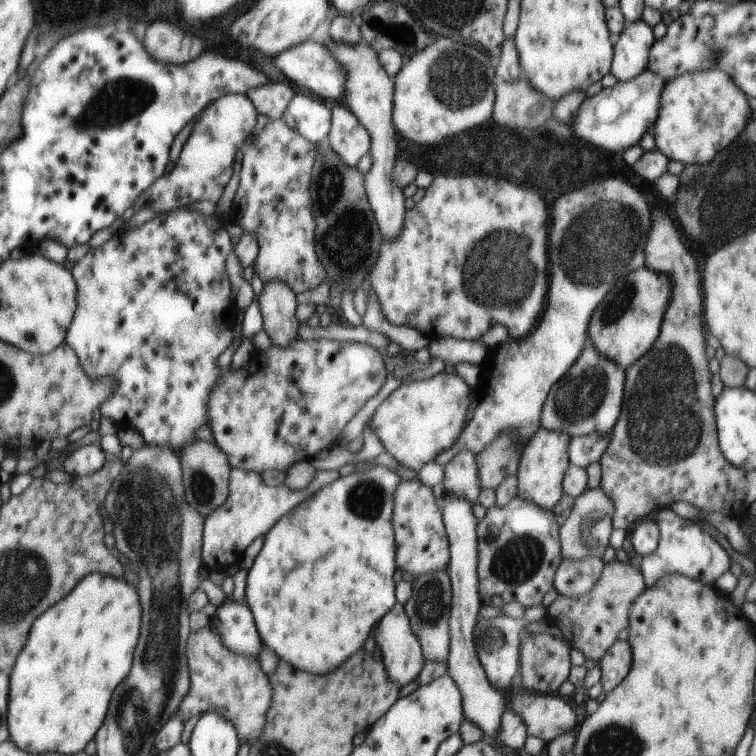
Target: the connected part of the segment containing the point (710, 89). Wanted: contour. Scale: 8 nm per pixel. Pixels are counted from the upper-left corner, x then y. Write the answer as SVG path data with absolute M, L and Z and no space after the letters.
M721 70L686 73L663 86L658 116L653 124L656 149L669 159L699 165L710 162L716 146L732 144L747 128L748 96Z

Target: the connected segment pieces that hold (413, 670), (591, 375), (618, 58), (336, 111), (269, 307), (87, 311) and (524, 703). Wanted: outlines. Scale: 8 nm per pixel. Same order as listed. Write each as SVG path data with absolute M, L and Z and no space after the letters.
M401 604L393 606L380 620L378 634L376 634L377 645L381 648L382 659L388 676L400 688L415 680L426 662L422 652L421 642L412 630L410 619Z
M588 341L566 376L560 377L548 391L541 412L541 426L570 433L572 437L610 433L622 410L624 389L625 368L602 356Z
M642 18L625 24L618 42L613 45L612 74L616 80L629 81L646 70L648 53L656 39L652 30Z
M346 104L334 106L331 115L329 144L345 165L357 168L360 158L369 153L370 135Z
M282 281L263 282L262 292L258 295L258 304L263 318L263 329L270 337L272 346L284 348L291 340L298 339L297 330L299 320L296 318L296 300L295 292Z
M180 206L180 208L160 214L160 216L156 215L154 220L149 220L138 228L124 227L102 246L90 248L83 258L72 263L72 276L77 288L76 308L70 326L65 332L64 342L68 343L68 346L71 346L76 354L79 354L82 367L92 380L104 377L112 377L115 380L115 393L112 393L111 397L108 397L99 406L102 416L111 418L119 428L130 427L137 430L146 444L170 447L176 454L179 454L184 445L191 445L194 441L198 441L194 438L194 433L204 424L208 425L210 422L207 406L210 402L211 390L216 389L219 378L223 376L216 359L232 342L232 330L224 328L224 317L229 314L227 307L232 306L231 282L226 276L226 268L224 268L224 262L231 250L230 236L215 216L206 218L202 214L188 212L188 210L184 210L183 206Z
M520 692L508 701L512 709L527 726L527 734L541 738L545 743L560 735L574 732L576 726L575 708L568 697L558 694Z

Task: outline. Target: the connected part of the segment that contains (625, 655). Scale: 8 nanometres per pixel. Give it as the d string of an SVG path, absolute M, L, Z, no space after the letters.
M616 640L606 651L606 654L599 661L600 682L606 693L617 687L626 678L632 659L632 649L628 641Z

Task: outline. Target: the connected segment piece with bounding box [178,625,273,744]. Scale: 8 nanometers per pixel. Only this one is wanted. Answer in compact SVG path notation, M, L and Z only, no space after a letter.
M212 625L191 633L186 655L190 667L190 690L180 703L178 716L186 721L210 710L218 711L226 718L232 718L240 738L252 744L263 732L273 693L259 661L228 649L220 632Z

